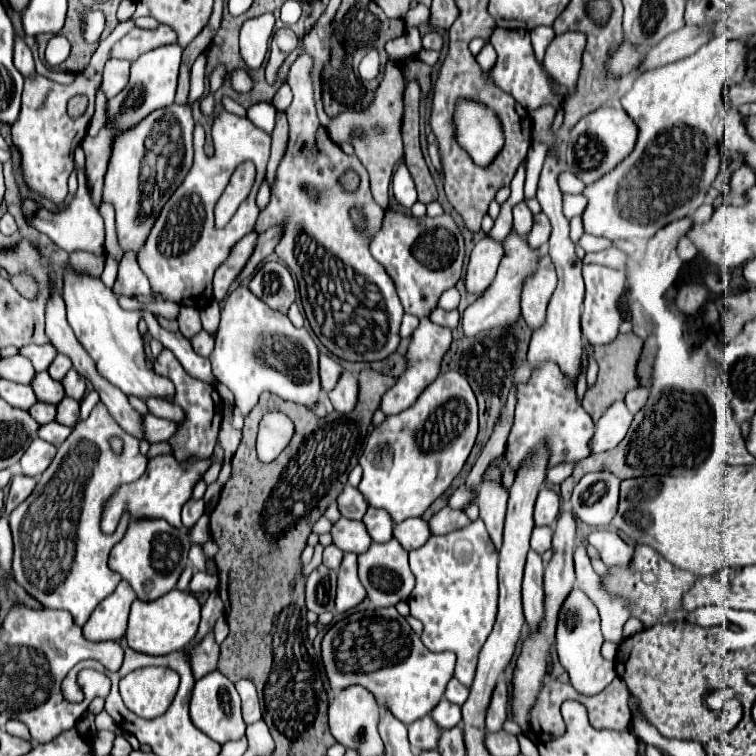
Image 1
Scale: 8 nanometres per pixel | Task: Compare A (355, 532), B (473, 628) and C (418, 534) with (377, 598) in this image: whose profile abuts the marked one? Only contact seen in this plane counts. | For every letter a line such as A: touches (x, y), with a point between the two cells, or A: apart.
A: touches (366, 550)
B: touches (413, 575)
C: touches (400, 544)

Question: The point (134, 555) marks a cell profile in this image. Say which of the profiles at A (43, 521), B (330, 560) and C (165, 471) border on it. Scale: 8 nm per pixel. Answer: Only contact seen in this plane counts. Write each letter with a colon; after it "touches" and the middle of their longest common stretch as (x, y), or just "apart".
A: touches (109, 555)
B: apart
C: touches (158, 517)

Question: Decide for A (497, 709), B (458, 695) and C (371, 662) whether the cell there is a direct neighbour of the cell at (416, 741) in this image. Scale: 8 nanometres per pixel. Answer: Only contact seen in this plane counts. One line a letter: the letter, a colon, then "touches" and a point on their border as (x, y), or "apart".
A: apart
B: apart
C: touches (418, 718)

